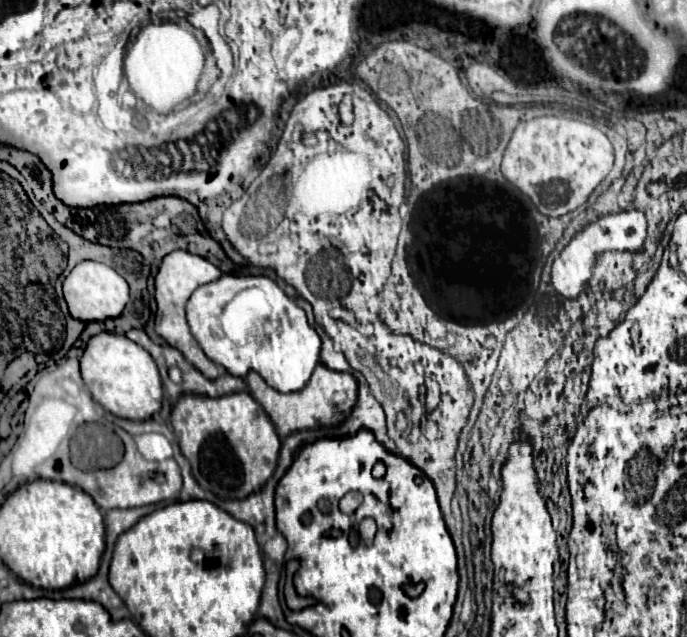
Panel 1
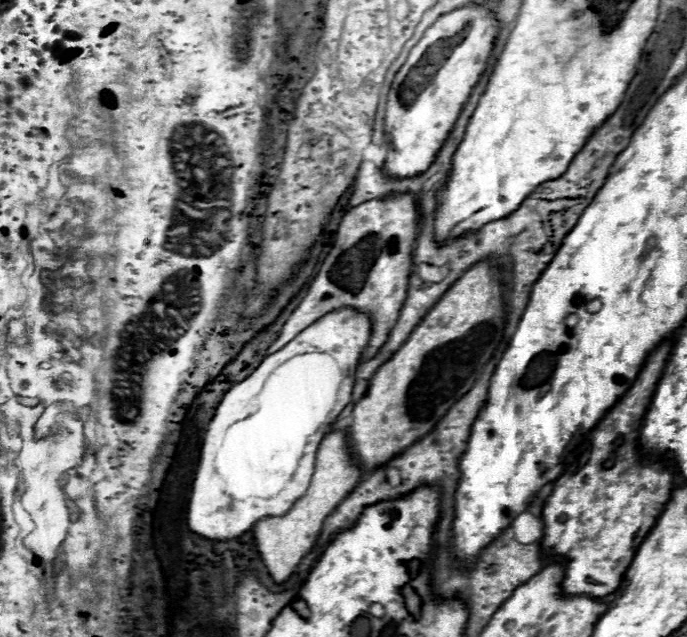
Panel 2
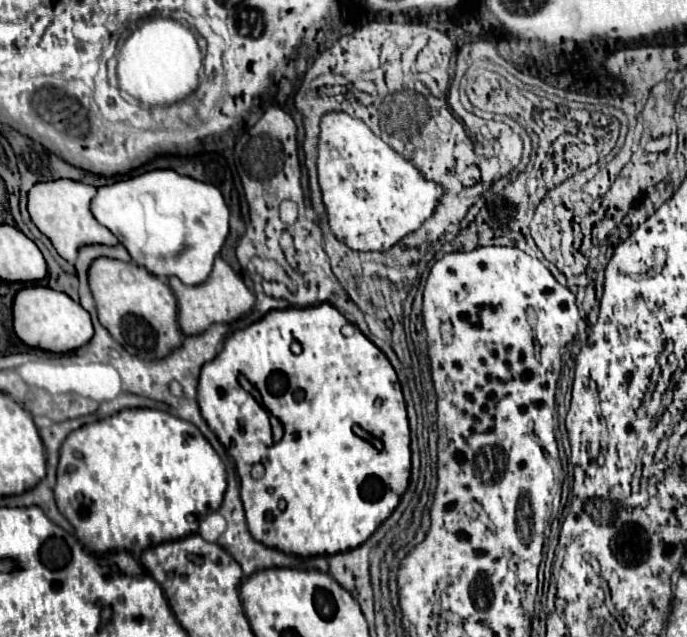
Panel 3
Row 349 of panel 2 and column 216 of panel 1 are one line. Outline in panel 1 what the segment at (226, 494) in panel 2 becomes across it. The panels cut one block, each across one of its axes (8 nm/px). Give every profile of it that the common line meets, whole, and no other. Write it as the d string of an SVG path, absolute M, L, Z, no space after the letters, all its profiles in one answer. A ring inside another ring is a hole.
M222 276L216 282L204 284L190 296L186 316L190 330L202 346L204 354L232 376L244 378L250 370L254 370L268 382L268 386L276 388L278 392L298 392L304 388L304 384L308 384L316 364L320 364L322 340L318 332L308 324L306 312L266 276Z

